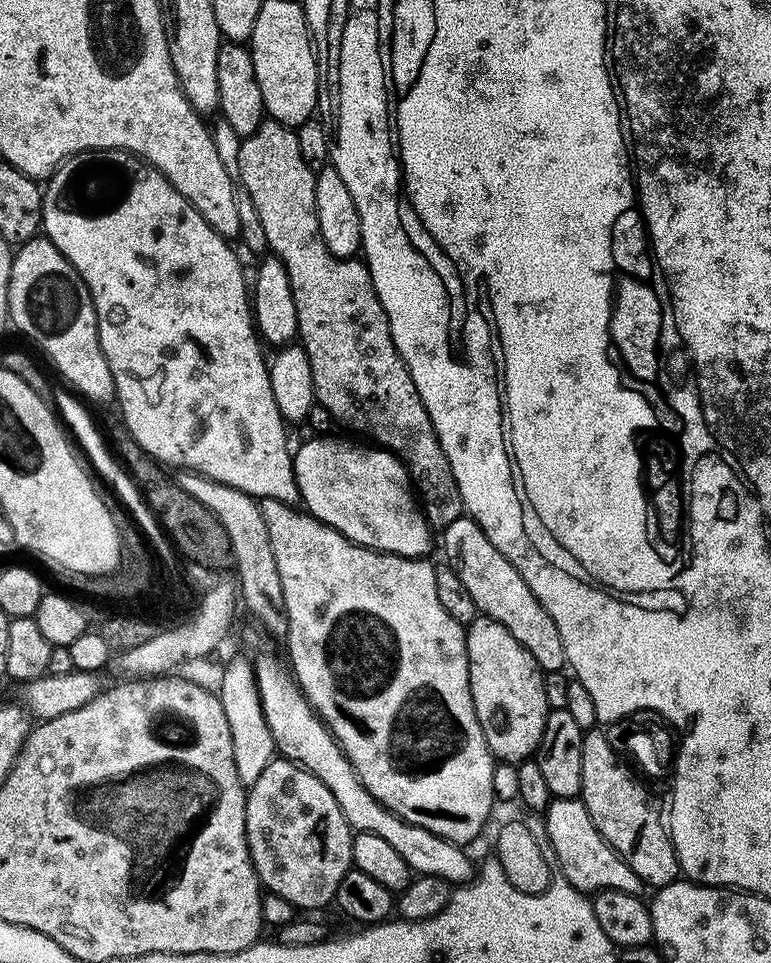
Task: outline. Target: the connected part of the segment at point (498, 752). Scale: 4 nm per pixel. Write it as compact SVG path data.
M477 618L467 625L468 642L468 677L470 678L470 694L474 702L474 710L478 714L478 722L482 726L482 734L486 734L488 748L493 757L500 762L523 762L535 753L540 746L542 730L546 726L546 718L550 711L548 692L544 689L545 673L534 662L534 658L515 638L496 620Z

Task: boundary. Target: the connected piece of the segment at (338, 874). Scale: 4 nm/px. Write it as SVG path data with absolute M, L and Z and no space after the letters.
M273 759L262 778L247 789L246 838L254 870L267 891L286 898L297 910L331 905L338 882L352 867L352 827L346 822L334 794L299 764Z

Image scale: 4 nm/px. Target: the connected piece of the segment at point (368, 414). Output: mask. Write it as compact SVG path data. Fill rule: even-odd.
M265 119L252 136L241 139L238 170L250 198L254 198L254 210L258 210L262 230L266 230L266 242L271 255L279 258L286 266L298 314L298 340L310 358L310 374L314 374L316 403L330 412L339 427L341 424L352 432L365 432L372 439L369 441L373 445L399 457L408 469L409 479L421 502L421 511L429 525L433 531L442 532L465 513L461 490L458 489L450 460L442 450L433 422L430 421L430 414L427 414L426 406L414 386L414 378L410 378L410 370L394 346L390 322L382 302L376 296L367 263L360 258L340 260L330 254L330 250L326 250L326 242L322 242L314 206L316 173L310 170L310 166L306 166L298 150L295 131L287 124L279 124L277 120Z

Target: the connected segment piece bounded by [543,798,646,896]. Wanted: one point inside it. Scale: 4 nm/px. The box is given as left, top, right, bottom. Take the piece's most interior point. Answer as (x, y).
(586, 860)

